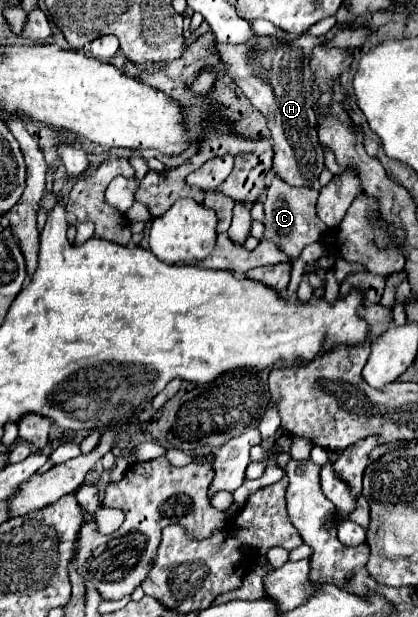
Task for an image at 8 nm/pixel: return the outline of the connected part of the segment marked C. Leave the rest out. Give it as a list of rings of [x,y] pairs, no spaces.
[[[274,175],[272,183],[266,189],[266,197],[264,197],[264,237],[262,241],[272,241],[290,259],[298,259],[302,249],[306,245],[317,242],[320,235],[328,229],[314,211],[316,197],[318,197],[318,189],[292,187]]]

